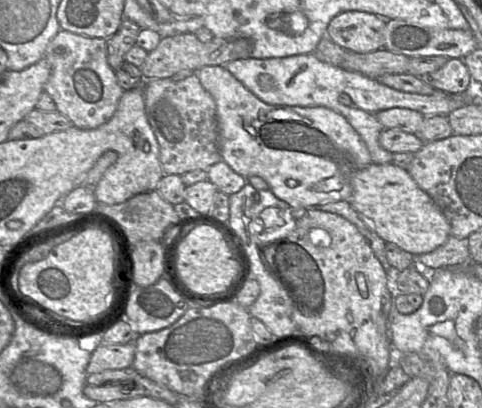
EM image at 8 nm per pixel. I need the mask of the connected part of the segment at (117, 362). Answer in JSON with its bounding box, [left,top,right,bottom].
[87,343,135,375]

